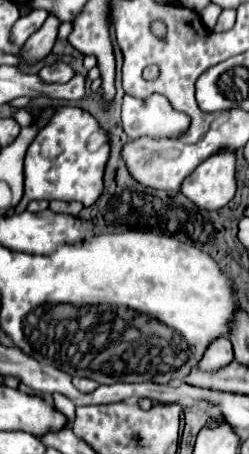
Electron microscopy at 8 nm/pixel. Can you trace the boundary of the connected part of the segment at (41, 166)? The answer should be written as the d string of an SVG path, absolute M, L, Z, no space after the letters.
M60 107L56 109L50 123L40 129L32 145L28 147L24 159L24 197L16 205L16 213L26 211L28 203L34 199L60 199L60 201L80 201L84 207L92 205L102 193L102 175L110 155L110 143L106 131L100 129L98 121L80 107Z

